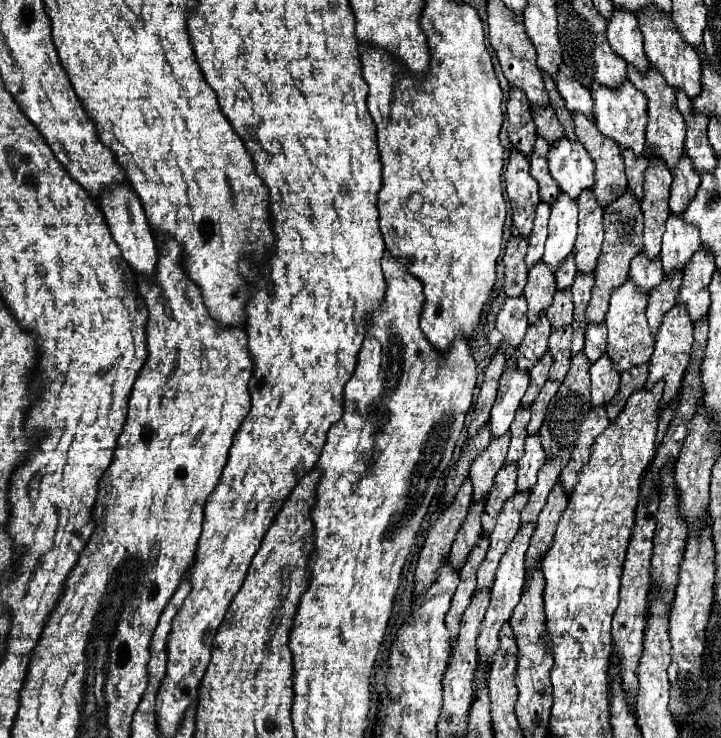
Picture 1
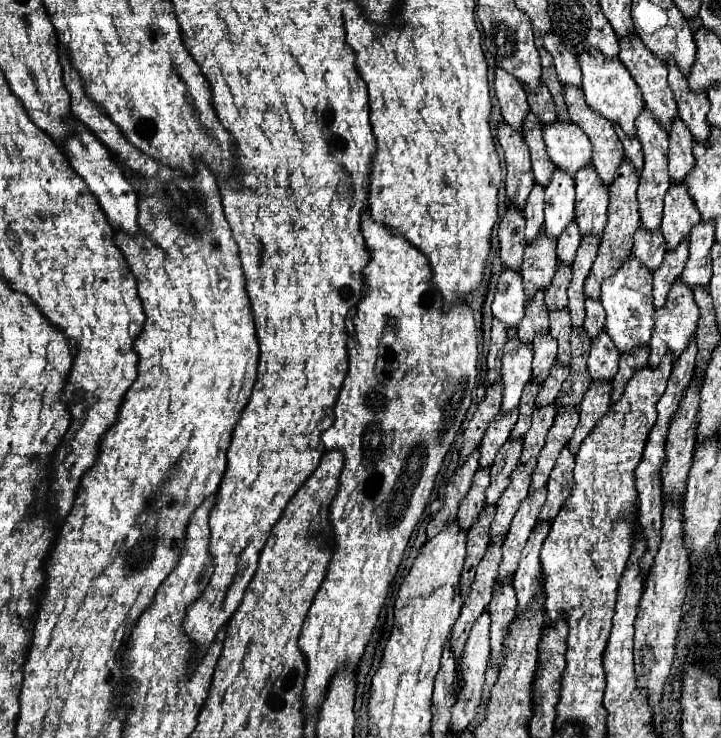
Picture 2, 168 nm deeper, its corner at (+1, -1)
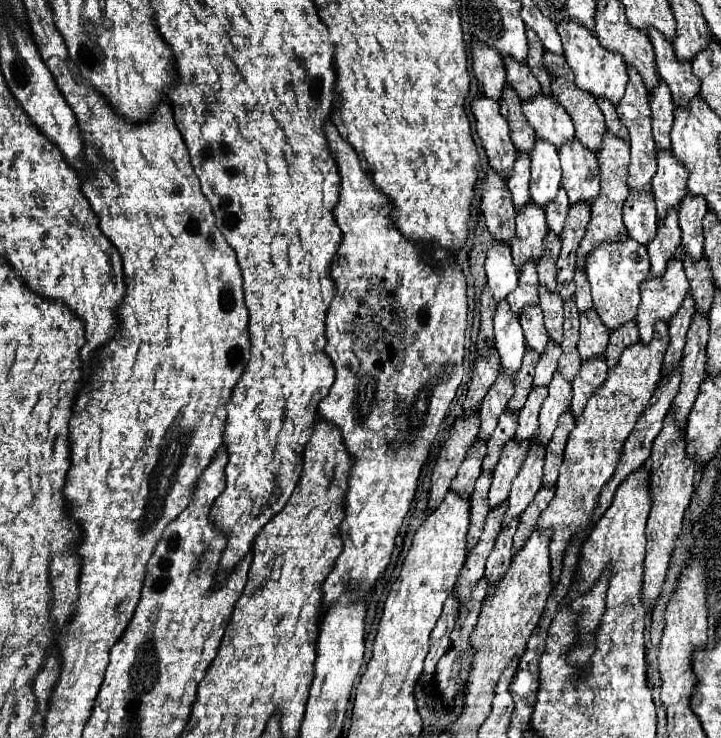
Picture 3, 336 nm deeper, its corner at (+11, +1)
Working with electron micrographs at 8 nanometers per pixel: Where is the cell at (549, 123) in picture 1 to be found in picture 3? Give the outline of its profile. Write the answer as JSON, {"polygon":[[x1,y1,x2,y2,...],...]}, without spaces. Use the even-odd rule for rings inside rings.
{"polygon":[[503,58,503,62,507,70,507,82,517,90,521,100,527,100,539,92,539,82,529,72,529,66,525,62,517,62,513,58]]}

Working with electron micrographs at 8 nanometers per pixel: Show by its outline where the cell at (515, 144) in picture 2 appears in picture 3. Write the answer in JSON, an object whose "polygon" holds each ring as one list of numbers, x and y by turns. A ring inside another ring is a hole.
{"polygon":[[479,94,471,102,471,110,475,116,477,136,483,142,489,164,507,180,513,170,515,146,509,136,507,120,499,114,499,104,485,94]]}

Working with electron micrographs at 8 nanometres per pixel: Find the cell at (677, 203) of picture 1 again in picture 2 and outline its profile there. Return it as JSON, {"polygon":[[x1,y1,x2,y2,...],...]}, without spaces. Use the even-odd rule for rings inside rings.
{"polygon":[[677,118,669,134,669,178,673,184,683,184,695,166,693,136]]}

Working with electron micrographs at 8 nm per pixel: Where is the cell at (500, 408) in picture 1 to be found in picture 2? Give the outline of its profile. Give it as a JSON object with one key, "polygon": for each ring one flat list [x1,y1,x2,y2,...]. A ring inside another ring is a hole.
{"polygon":[[519,338,507,340,501,366,501,384,503,384,501,412,511,412,517,408,521,390,531,380,531,360,533,346,523,344]]}

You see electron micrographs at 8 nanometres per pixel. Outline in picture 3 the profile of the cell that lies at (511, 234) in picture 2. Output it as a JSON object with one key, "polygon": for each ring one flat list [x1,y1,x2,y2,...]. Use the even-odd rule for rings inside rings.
{"polygon":[[495,170,481,182,481,212,491,236,499,242,511,242,515,236,515,208,505,178]]}

